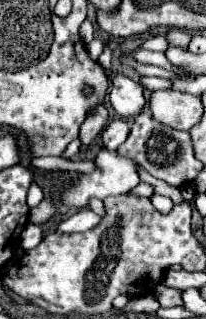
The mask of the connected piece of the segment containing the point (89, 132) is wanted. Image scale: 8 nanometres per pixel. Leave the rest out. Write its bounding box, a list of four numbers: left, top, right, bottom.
[79,105,107,153]

